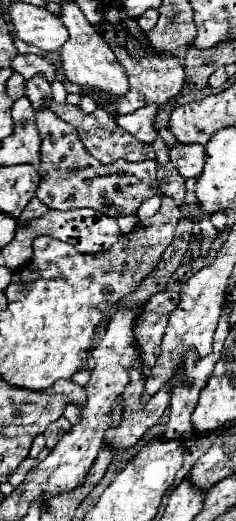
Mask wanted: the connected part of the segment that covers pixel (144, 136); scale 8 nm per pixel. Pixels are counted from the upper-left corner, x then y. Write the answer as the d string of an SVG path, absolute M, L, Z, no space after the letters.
M148 104L132 114L118 116L118 124L128 130L134 138L138 138L144 144L152 144L156 140L156 130L154 130L154 116L156 116L158 104Z

